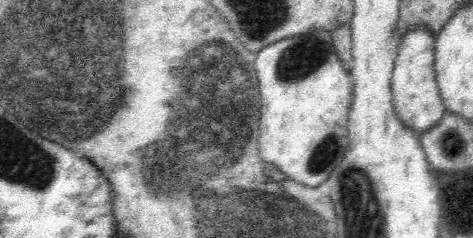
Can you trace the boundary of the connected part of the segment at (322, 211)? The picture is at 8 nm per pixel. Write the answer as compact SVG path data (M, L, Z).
M287 179L281 183L285 193L289 193L300 203L317 214L323 221L331 222L336 219L336 211L329 195L324 195L316 187L307 187L302 183Z

